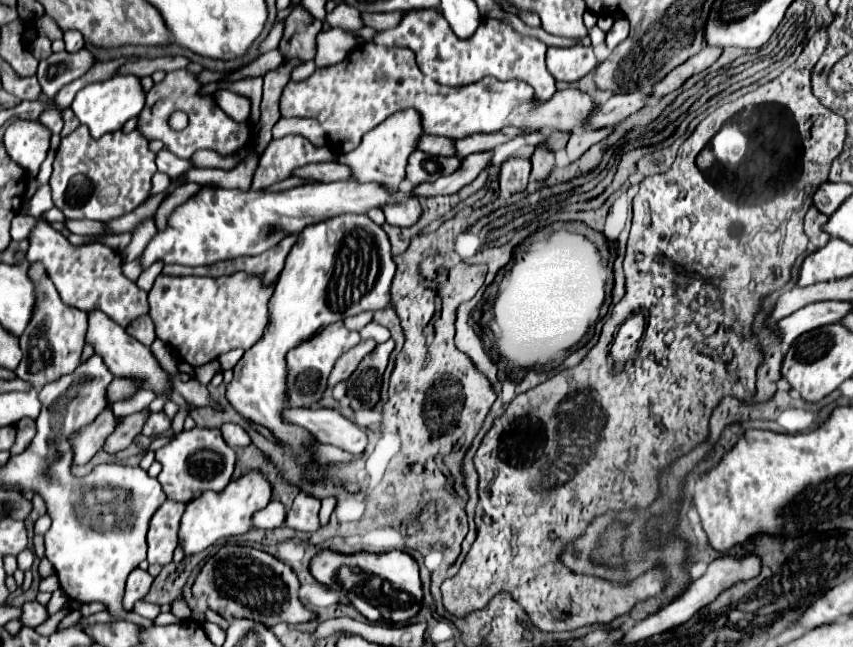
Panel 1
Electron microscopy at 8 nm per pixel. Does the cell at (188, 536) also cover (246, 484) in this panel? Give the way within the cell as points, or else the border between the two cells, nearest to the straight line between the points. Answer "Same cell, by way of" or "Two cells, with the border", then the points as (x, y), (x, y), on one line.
Same cell, by way of (218, 510)

